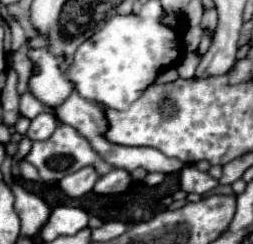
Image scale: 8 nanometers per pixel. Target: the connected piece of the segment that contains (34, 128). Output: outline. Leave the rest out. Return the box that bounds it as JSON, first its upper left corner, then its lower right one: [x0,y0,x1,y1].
[27,111,57,141]

